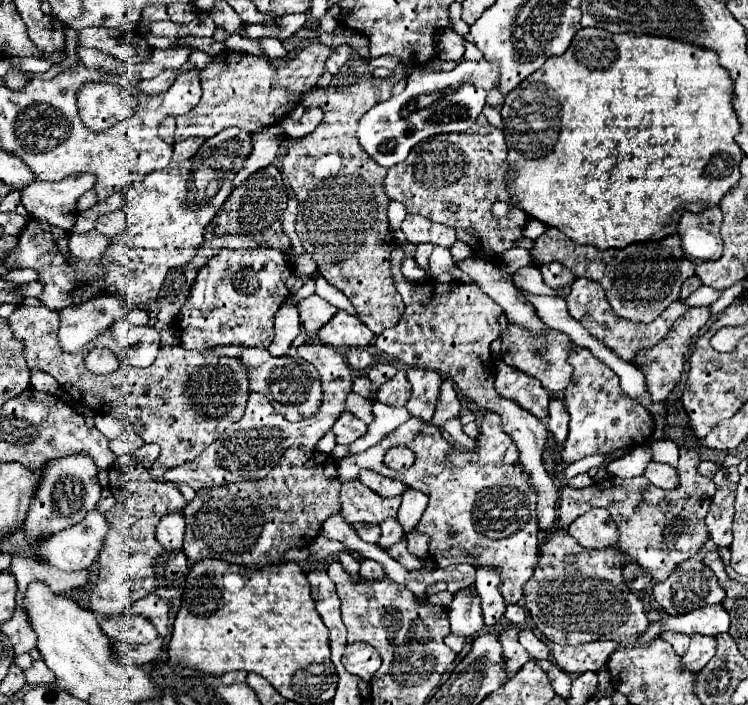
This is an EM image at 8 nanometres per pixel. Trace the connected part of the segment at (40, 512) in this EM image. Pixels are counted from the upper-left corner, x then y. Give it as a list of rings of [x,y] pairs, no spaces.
[[[84,452],[62,456],[56,460],[50,460],[50,464],[44,468],[40,484],[36,488],[36,496],[32,498],[28,516],[26,516],[26,534],[28,536],[42,536],[42,534],[54,534],[60,528],[68,528],[81,522],[81,520],[94,510],[94,506],[100,500],[100,484],[98,484],[98,468],[90,456]]]

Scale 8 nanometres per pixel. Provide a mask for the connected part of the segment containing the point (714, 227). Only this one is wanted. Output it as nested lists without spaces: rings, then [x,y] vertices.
[[[718,206],[708,208],[702,214],[686,212],[682,216],[678,224],[678,236],[688,260],[700,264],[708,260],[718,260],[722,256],[720,224],[722,210]]]

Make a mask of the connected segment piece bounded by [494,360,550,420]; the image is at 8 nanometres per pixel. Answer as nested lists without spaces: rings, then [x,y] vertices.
[[[502,360],[496,362],[496,382],[494,388],[500,396],[514,400],[524,410],[528,410],[538,420],[548,416],[548,392],[542,388],[540,380],[506,366]]]

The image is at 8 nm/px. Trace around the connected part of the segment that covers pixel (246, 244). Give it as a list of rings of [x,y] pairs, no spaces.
[[[216,236],[210,242],[204,242],[196,254],[196,258],[192,258],[188,264],[184,264],[180,270],[174,268],[172,272],[168,272],[164,288],[158,294],[158,304],[160,304],[160,312],[158,312],[158,320],[160,322],[174,322],[176,312],[180,312],[182,304],[188,298],[190,286],[194,284],[196,272],[212,258],[216,256],[216,252],[220,248],[230,248],[230,250],[240,250],[240,248],[262,248],[260,244],[252,242],[252,240],[244,240],[242,236]]]

